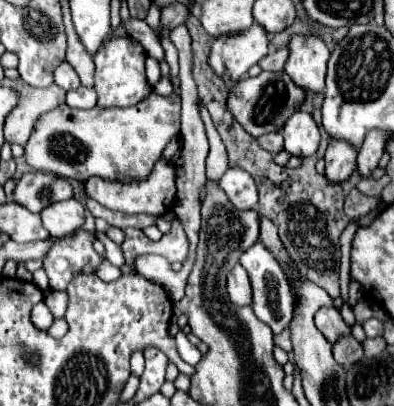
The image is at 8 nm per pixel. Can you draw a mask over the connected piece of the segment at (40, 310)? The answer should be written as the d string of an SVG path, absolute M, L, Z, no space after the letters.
M44 301L39 302L32 308L31 321L35 327L39 327L39 329L43 329L43 331L47 331L47 329L51 327L53 315L51 315L49 308L45 305Z

